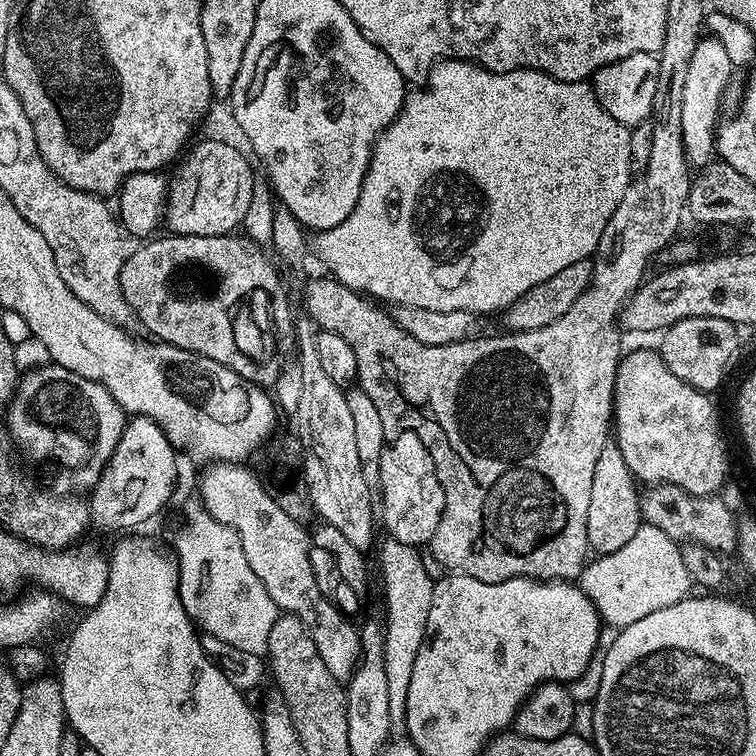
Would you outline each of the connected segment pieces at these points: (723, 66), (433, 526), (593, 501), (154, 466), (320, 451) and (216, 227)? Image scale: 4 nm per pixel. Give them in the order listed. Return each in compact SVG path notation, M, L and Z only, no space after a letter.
M711 36L701 37L698 46L695 48L693 57L690 58L690 65L686 73L686 83L682 93L682 146L688 159L689 165L693 169L699 170L705 164L713 163L716 150L716 130L720 114L720 99L724 96L724 91L728 88L728 83L732 80L732 72L735 71L735 64L730 60L730 54L722 42Z
M385 446L380 459L378 500L384 503L385 533L398 542L415 546L427 545L431 541L434 530L438 530L438 518L442 518L444 509L442 482L438 482L434 466L428 468L432 460L424 460L424 453L389 452Z
M614 442L602 446L598 463L594 465L594 483L590 486L590 510L586 514L588 547L593 553L605 556L626 546L641 526L638 481L622 458L622 450Z
M132 416L122 430L122 438L109 458L98 482L91 485L90 524L104 532L136 528L159 514L176 488L177 449L154 421L145 416Z
M304 312L295 317L294 323L296 361L301 369L301 394L292 418L296 421L294 434L303 450L303 477L306 478L312 509L323 523L337 527L364 552L374 536L374 498L370 496L371 485L362 474L347 393L341 385L327 377L326 370L320 365L317 324Z
M216 138L198 143L186 156L169 185L164 219L166 226L169 226L167 229L173 235L188 237L233 233L243 223L250 198L253 197L256 177L251 159L234 145Z

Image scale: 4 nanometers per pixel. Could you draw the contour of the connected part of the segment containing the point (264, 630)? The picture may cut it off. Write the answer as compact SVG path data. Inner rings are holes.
M195 507L189 510L188 521L176 536L174 551L182 606L203 635L212 635L235 649L263 657L278 615L276 603L266 594L258 574L250 570L234 529L215 520L203 507Z

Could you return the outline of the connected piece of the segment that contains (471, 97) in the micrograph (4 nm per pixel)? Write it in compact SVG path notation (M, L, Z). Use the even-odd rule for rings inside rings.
M441 60L433 64L423 87L413 92L416 93L413 96L411 93L405 99L396 121L376 139L366 178L350 218L311 237L311 251L316 251L317 258L329 268L327 271L334 275L339 284L345 284L373 301L390 304L388 306L405 304L425 310L483 314L495 308L509 308L518 297L526 294L526 290L538 286L538 282L554 278L558 270L566 270L566 266L587 260L595 253L598 238L602 238L602 230L606 230L610 214L614 214L618 202L622 202L622 194L626 194L634 173L631 170L629 125L610 118L610 114L602 110L591 83L583 80L562 82L541 72L539 68L491 72L470 60Z

